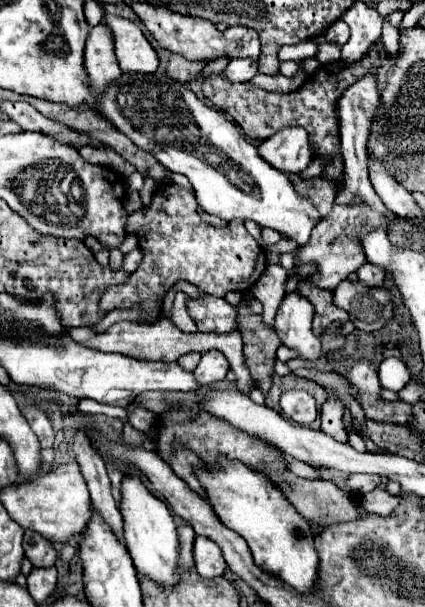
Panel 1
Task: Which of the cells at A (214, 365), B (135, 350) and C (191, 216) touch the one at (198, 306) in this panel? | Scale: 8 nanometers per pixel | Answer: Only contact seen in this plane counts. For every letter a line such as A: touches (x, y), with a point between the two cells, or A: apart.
A: apart
B: touches (217, 332)
C: touches (211, 293)

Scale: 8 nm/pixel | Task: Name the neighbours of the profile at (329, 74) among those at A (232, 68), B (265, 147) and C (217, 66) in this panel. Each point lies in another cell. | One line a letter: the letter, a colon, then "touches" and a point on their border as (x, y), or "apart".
A: touches (231, 81)
B: touches (294, 125)
C: touches (211, 74)

